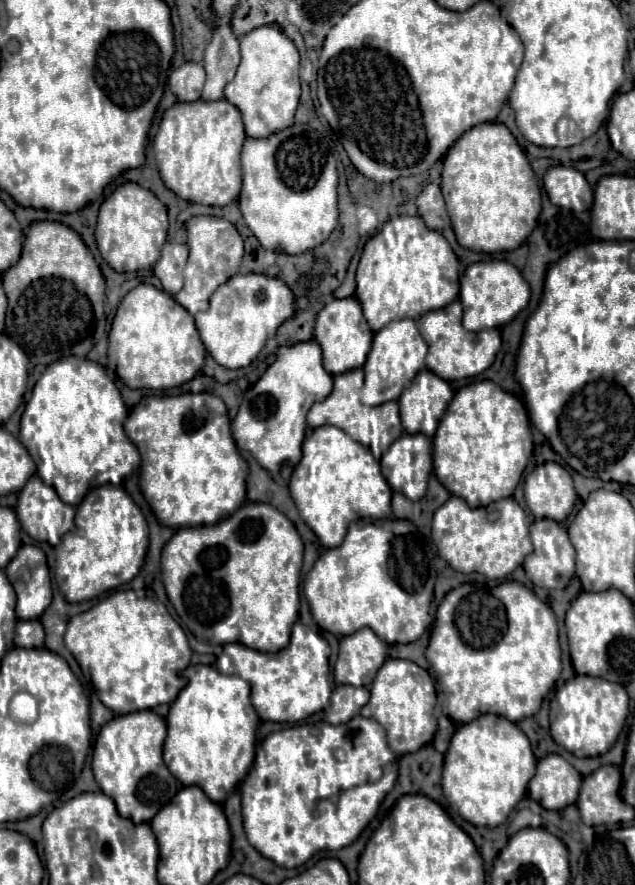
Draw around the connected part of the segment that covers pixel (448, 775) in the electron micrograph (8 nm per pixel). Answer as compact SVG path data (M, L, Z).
M481 715L475 721L461 725L451 739L443 765L443 793L447 797L449 806L471 825L497 827L525 797L527 783L531 781L533 775L535 775L535 757L525 733L505 717Z

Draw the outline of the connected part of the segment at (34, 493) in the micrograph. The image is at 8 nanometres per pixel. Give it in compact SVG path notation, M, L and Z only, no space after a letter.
M37 475L27 481L27 485L18 493L15 506L16 516L19 517L21 527L37 541L47 541L49 545L57 545L67 529L74 529L75 507L63 503L53 487L45 485Z

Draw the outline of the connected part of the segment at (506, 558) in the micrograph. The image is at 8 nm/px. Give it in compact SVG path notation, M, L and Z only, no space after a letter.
M451 497L433 515L431 537L439 555L459 573L481 573L501 579L513 573L531 553L529 521L519 503L509 497L483 509L471 509L461 497Z

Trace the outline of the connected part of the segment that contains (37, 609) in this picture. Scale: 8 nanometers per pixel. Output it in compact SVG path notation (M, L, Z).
M23 545L5 573L15 587L19 619L39 619L51 603L51 577L45 553L35 545Z

